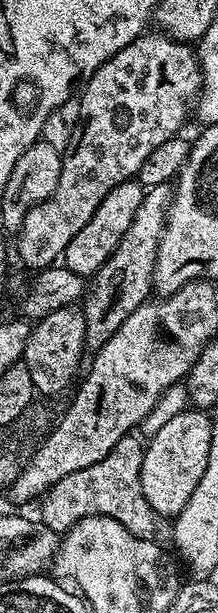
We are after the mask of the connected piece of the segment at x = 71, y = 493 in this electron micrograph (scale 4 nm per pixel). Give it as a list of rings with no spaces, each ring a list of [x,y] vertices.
[[[134,438],[116,441],[108,457],[104,457],[96,465],[88,465],[88,469],[68,473],[68,477],[56,481],[56,485],[41,500],[40,522],[48,529],[65,533],[84,517],[103,515],[120,521],[120,525],[124,525],[124,529],[128,529],[136,537],[154,539],[160,516],[152,509],[152,505],[148,505],[148,497],[144,497],[144,489],[140,485],[144,443],[141,438]]]

